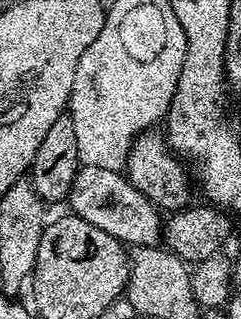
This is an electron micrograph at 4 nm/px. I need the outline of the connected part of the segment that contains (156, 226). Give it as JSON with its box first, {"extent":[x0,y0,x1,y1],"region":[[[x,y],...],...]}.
{"extent":[66,165,162,247],"region":[[[81,165],[74,175],[74,183],[66,198],[71,212],[77,217],[86,219],[86,223],[94,223],[106,235],[114,235],[114,239],[124,242],[128,247],[142,245],[159,246],[162,241],[162,213],[153,205],[152,200],[134,183],[130,183],[123,172],[106,171],[106,167]]]}

